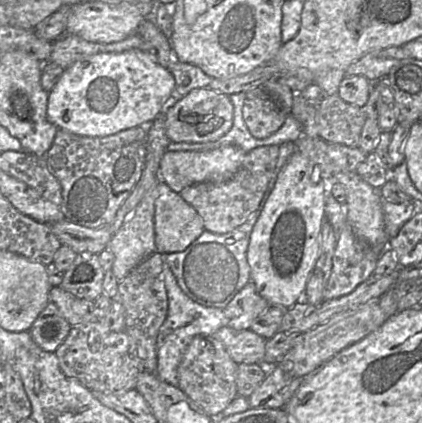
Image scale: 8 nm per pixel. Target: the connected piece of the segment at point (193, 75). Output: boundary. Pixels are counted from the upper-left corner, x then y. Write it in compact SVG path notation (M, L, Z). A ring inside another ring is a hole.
M173 49L167 69L174 76L175 91L181 96L185 96L195 88L207 88L213 80L212 77L205 74L199 67L178 61Z

